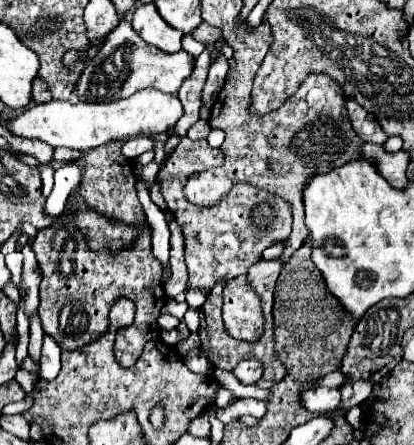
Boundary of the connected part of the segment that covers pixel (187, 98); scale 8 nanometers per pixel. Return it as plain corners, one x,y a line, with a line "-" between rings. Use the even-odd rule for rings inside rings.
219,38
215,42
215,46
207,46
207,50
195,60
195,70
193,74
183,82
183,86
179,88
177,96
183,102
183,110
185,116
181,118
181,122
177,122
177,126
173,128
181,138
187,134
189,126
193,126
199,120
199,110
201,110
201,90
207,78
207,70
209,70
209,62
211,62
211,54
219,52
223,46
227,44
225,38

